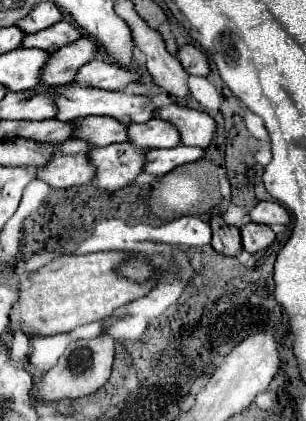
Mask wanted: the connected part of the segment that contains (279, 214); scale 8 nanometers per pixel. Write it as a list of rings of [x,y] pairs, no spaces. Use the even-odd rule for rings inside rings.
[[[260,201],[252,211],[250,211],[250,219],[254,223],[262,223],[262,225],[274,225],[274,223],[282,223],[286,225],[290,221],[288,211],[278,205],[276,201]]]

